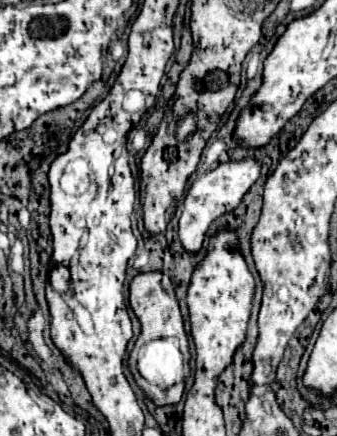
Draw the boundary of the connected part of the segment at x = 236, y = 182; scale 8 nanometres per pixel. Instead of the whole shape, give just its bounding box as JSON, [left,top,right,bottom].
[179,158,261,254]

